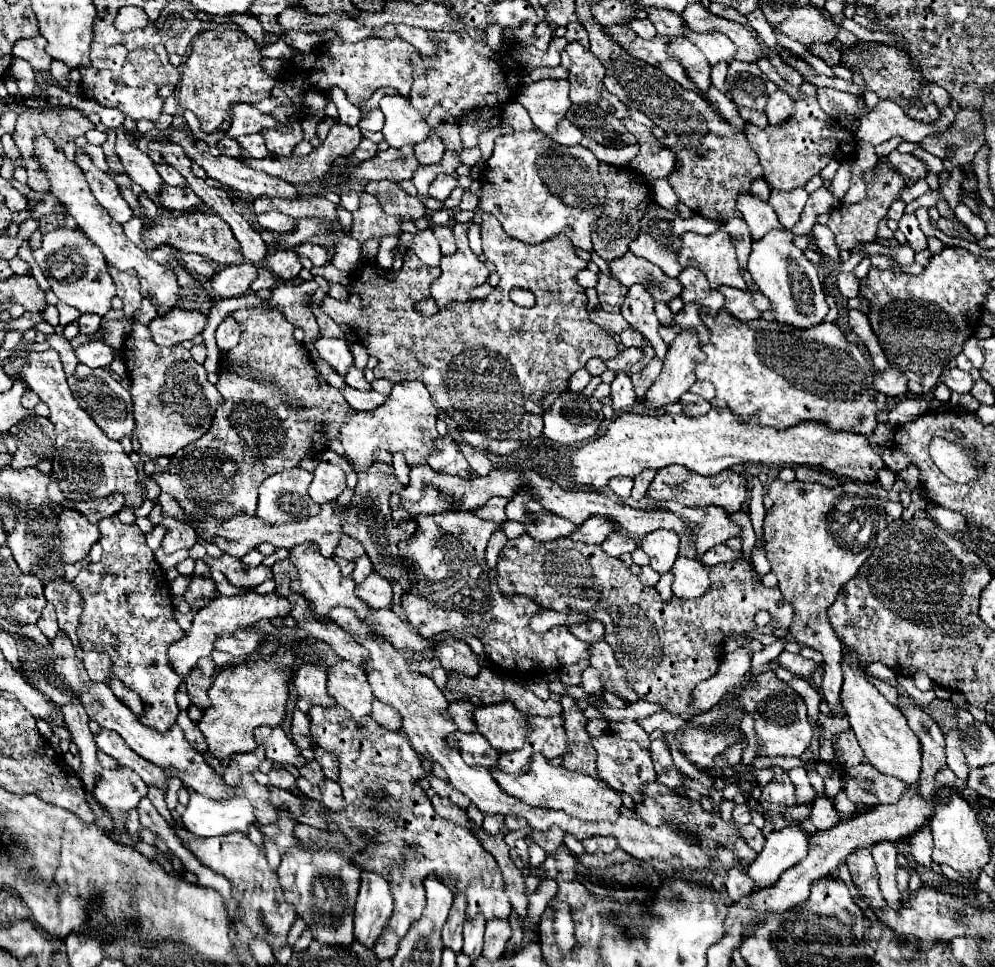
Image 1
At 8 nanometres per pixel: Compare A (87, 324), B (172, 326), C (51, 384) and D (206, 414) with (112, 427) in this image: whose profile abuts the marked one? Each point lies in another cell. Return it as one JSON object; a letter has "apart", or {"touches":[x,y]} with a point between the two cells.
{"A":"apart","B":"apart","C":{"touches":[87,413]},"D":{"touches":[133,407]}}

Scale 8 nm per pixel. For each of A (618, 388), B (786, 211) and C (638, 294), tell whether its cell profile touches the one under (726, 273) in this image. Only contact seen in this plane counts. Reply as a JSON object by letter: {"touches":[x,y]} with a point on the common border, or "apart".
{"A":"apart","B":"apart","C":"apart"}

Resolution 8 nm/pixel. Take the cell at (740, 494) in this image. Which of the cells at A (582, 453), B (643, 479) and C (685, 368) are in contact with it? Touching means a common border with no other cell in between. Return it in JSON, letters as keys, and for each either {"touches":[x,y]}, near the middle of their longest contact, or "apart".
{"A":{"touches":[693,471]},"B":{"touches":[651,482]},"C":"apart"}

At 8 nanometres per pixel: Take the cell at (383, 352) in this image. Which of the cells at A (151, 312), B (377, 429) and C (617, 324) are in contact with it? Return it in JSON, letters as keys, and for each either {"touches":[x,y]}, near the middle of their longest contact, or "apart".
{"A":"apart","B":{"touches":[423,385]},"C":{"touches":[589,316]}}

